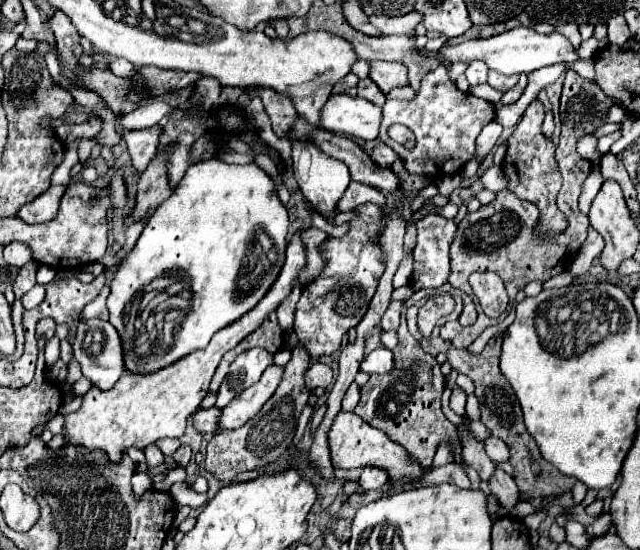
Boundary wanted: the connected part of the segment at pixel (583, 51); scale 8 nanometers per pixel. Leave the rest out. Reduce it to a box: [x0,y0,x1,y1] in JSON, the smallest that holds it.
[576,37,608,59]

